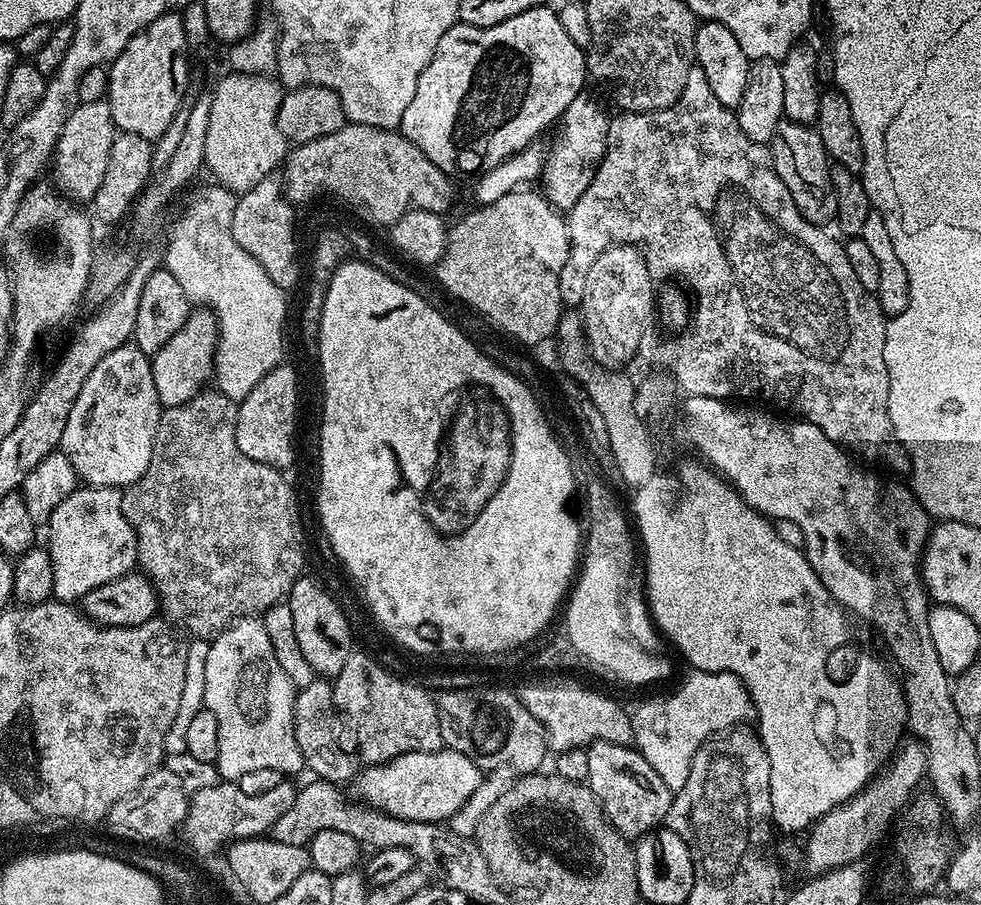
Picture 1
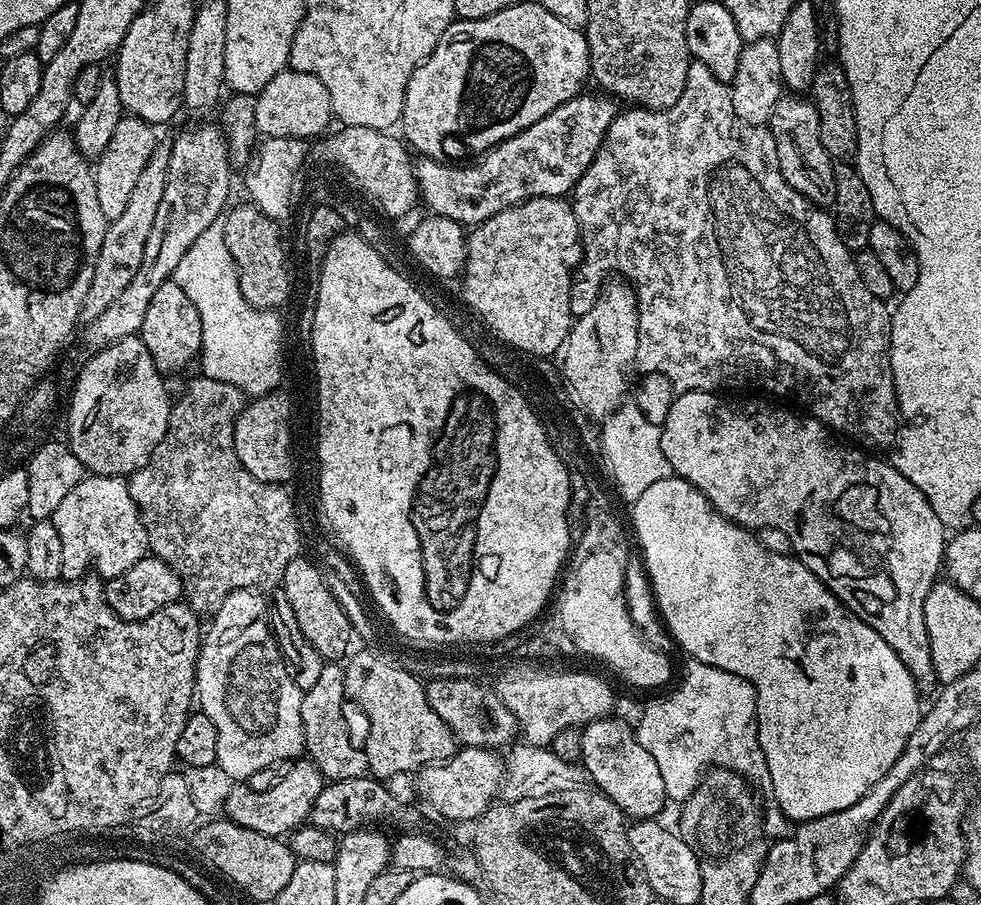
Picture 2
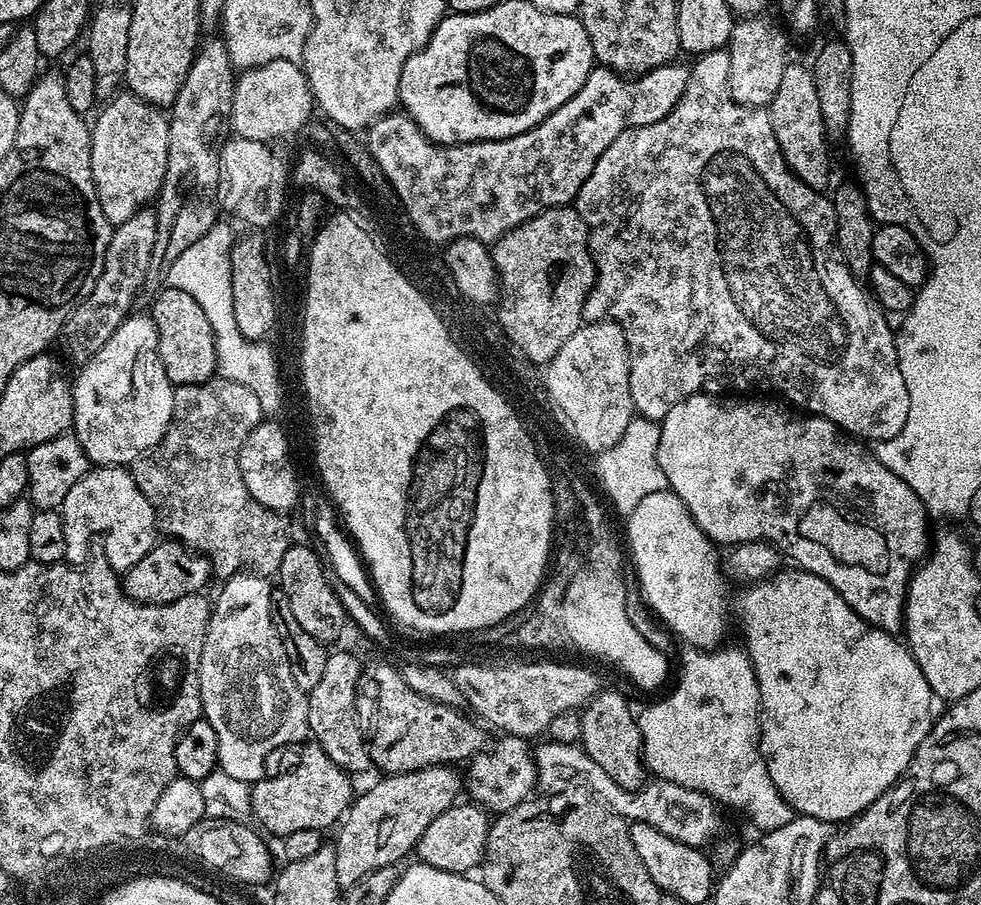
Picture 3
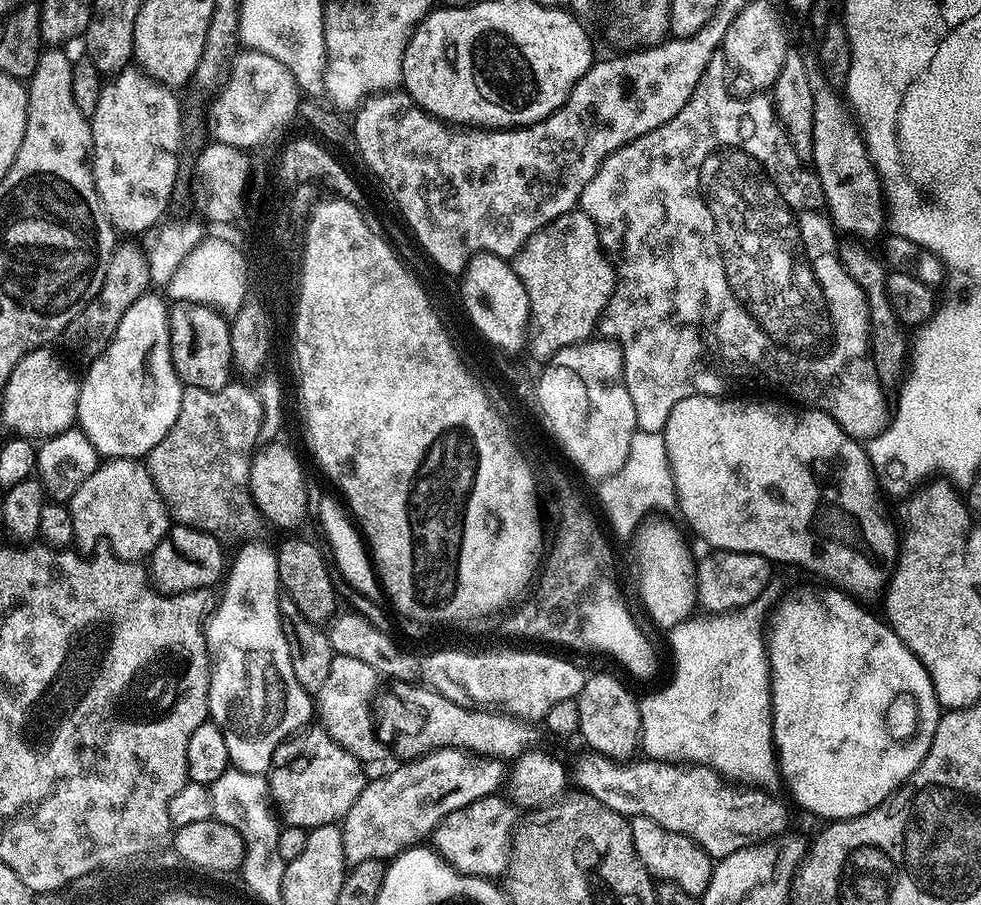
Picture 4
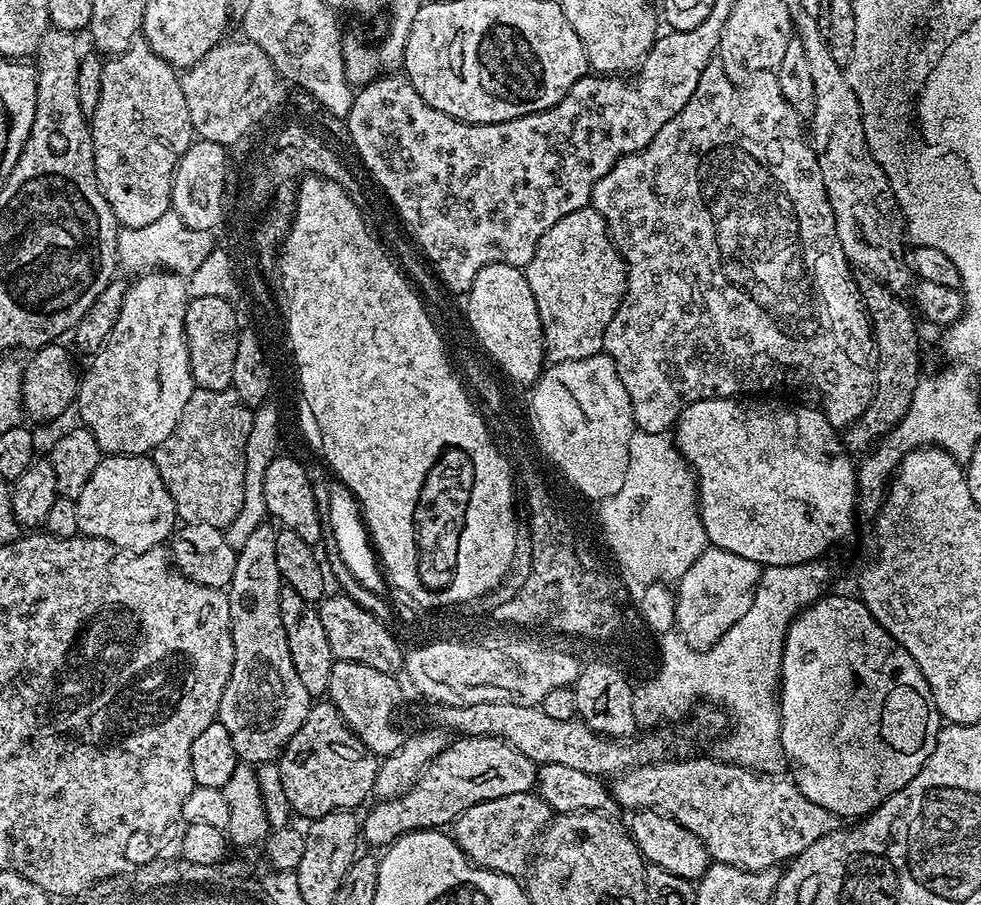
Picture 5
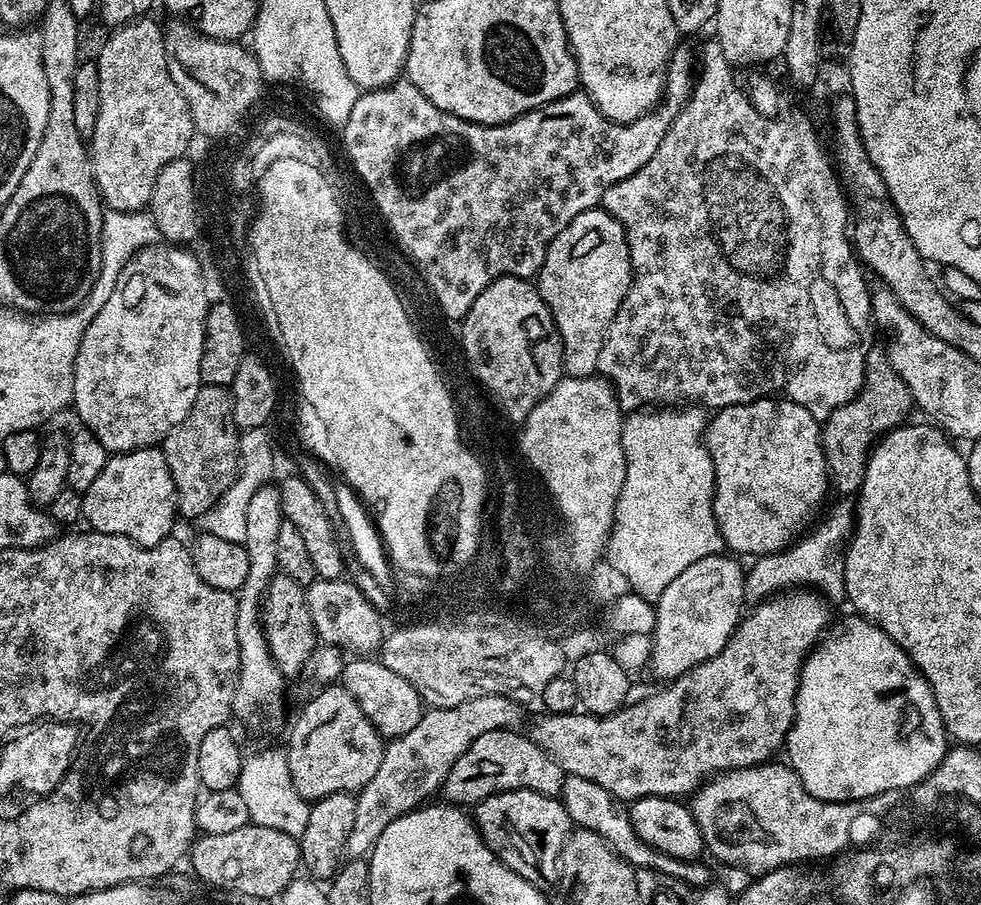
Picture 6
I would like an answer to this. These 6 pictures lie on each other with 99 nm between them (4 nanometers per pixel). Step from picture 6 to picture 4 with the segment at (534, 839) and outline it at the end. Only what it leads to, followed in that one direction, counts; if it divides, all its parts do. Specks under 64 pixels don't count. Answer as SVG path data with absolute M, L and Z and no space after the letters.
M503 795L483 796L442 818L430 837L431 847L449 866L467 876L503 877L508 870L508 856L512 852L512 830L518 812Z

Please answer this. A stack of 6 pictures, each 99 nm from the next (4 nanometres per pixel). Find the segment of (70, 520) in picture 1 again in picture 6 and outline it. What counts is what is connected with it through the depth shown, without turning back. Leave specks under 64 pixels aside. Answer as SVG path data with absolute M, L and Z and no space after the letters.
M159 447L139 448L133 452L109 455L102 474L82 494L83 519L93 532L118 534L144 548L169 539L173 535L172 523L178 520L176 487L166 466L166 458Z

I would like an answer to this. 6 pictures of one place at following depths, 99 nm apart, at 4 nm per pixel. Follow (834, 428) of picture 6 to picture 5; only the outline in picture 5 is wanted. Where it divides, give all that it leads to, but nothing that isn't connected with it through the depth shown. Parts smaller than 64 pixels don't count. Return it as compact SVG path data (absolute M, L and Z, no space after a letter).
M857 275L855 282L860 297L864 300L864 309L868 312L868 323L872 326L876 369L876 394L872 398L872 405L842 436L848 451L859 454L864 451L867 453L873 445L900 425L906 410L910 410L910 402L914 398L914 390L920 385L922 373L920 373L920 336L916 333L917 317L909 303L907 306L902 301L904 299L872 276Z

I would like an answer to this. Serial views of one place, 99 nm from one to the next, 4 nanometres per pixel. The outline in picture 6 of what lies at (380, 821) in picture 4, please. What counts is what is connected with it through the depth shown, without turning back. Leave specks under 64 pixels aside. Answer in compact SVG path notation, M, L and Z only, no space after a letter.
M499 728L474 738L466 754L454 762L444 780L443 799L457 806L475 806L494 794L519 788L559 797L566 773L550 754L546 754L546 750L542 750L542 746L535 744L527 735L519 736L518 733L510 728Z

